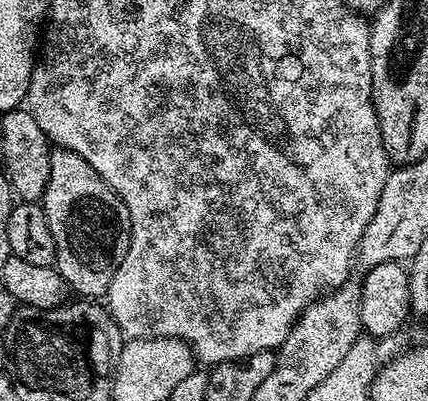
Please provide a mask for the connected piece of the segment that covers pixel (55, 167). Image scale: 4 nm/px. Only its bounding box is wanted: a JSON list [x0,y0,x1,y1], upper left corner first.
[42,147,132,298]

